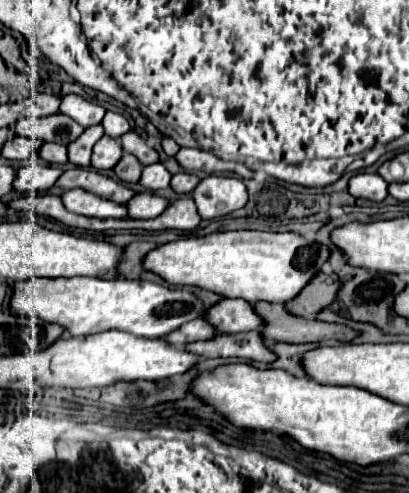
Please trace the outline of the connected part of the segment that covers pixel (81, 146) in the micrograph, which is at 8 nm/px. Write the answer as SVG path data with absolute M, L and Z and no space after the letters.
M93 125L93 127L87 127L83 131L83 135L79 139L75 139L75 143L67 145L69 149L69 161L73 165L79 165L79 167L91 167L91 155L93 155L93 147L95 143L105 135L103 131L103 125Z

